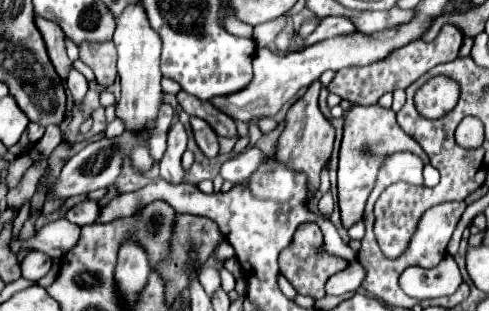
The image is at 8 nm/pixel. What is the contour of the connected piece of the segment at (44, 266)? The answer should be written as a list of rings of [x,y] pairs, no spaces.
[[[32,250],[32,252],[22,260],[20,268],[22,268],[22,276],[24,276],[26,280],[36,282],[36,280],[40,280],[42,276],[46,276],[46,274],[50,272],[52,260],[48,258],[48,254],[44,254],[44,252],[40,252],[40,250]]]

